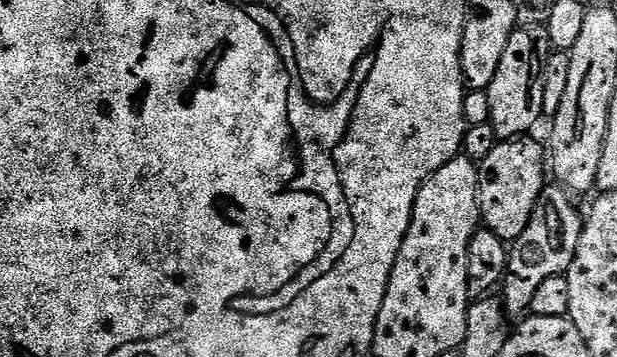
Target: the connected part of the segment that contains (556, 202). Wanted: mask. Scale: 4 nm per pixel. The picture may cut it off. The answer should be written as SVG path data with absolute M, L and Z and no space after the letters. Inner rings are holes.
M554 195L551 199L543 198L528 229L515 239L509 248L509 278L500 287L500 292L502 291L500 299L507 316L525 316L532 305L532 297L535 296L536 289L540 289L540 285L548 281L548 277L565 275L576 257L584 219L581 214L578 216L577 209L565 199L567 196L562 195Z

